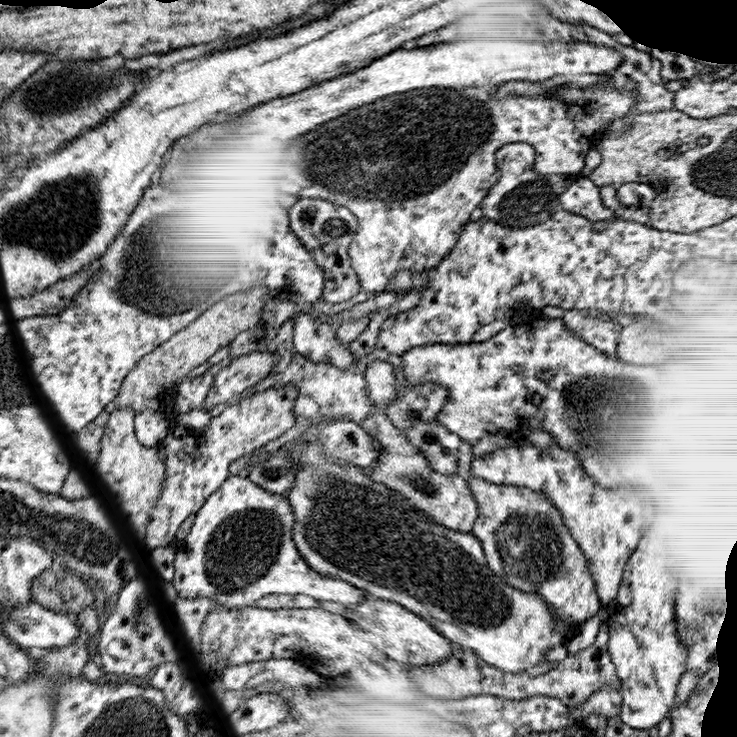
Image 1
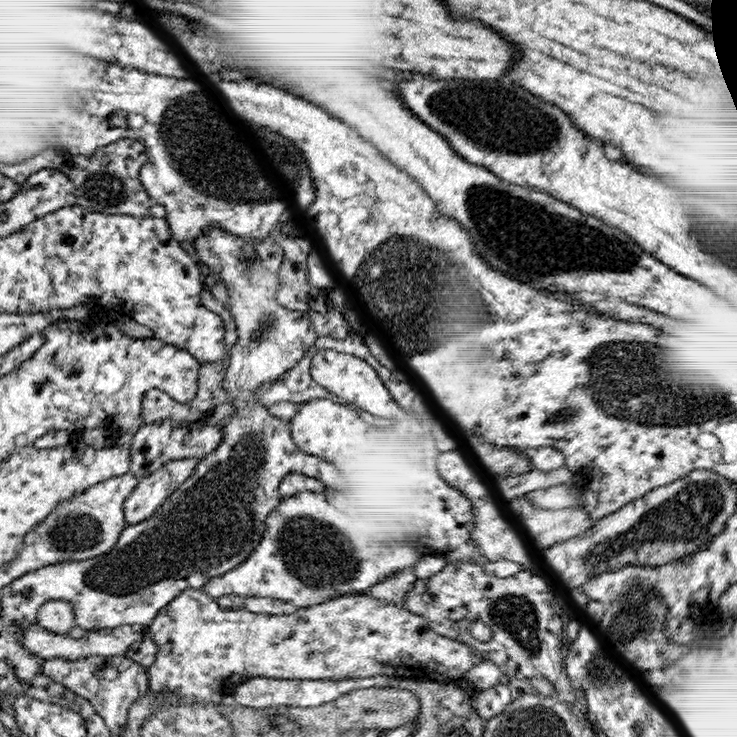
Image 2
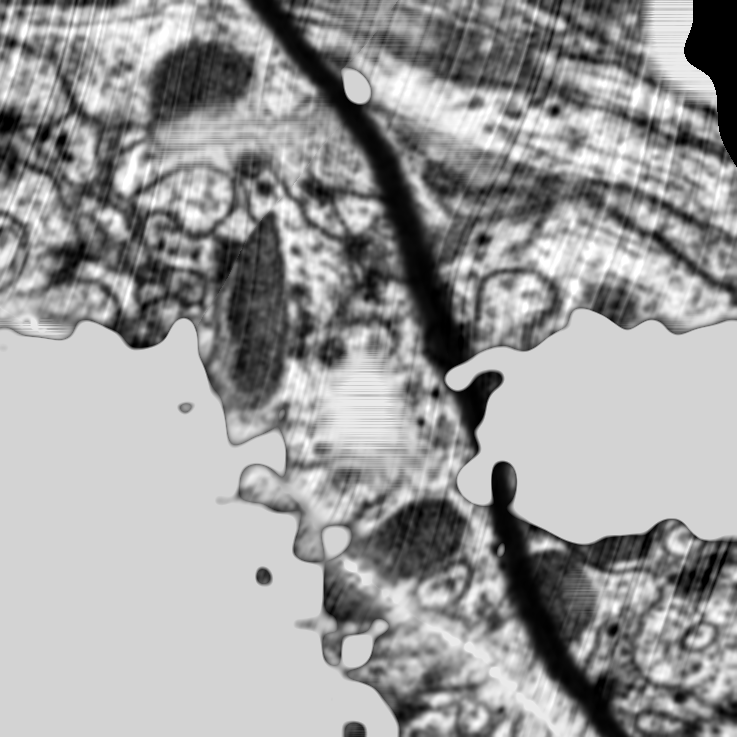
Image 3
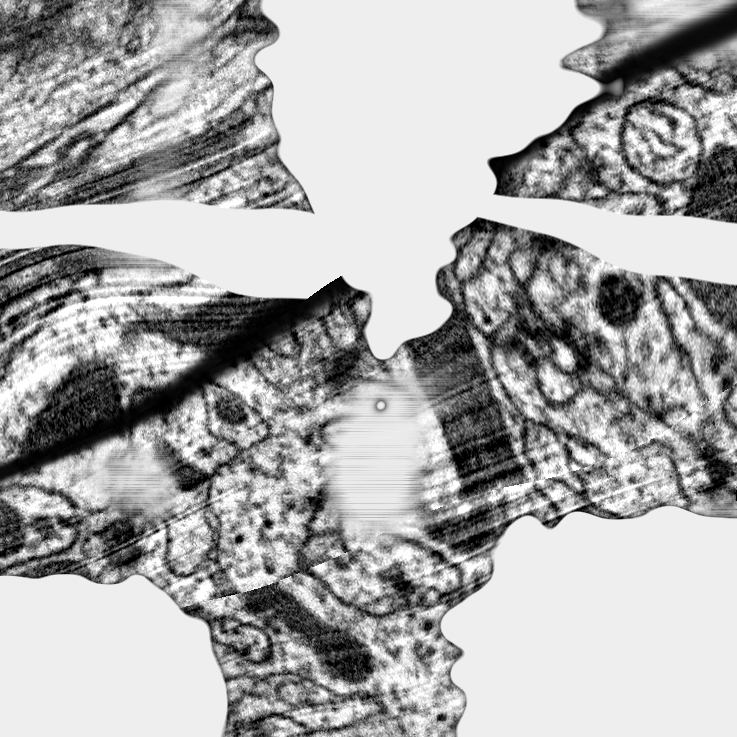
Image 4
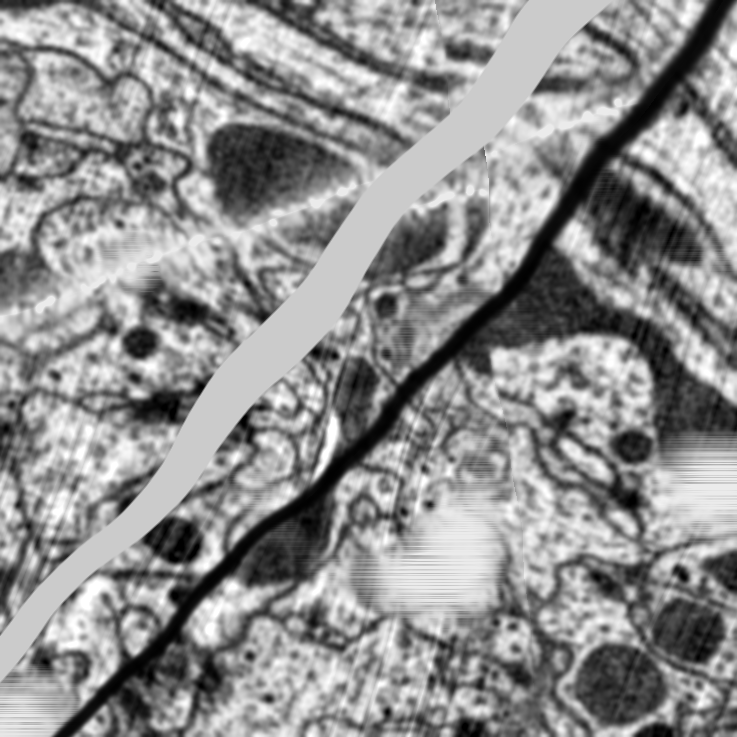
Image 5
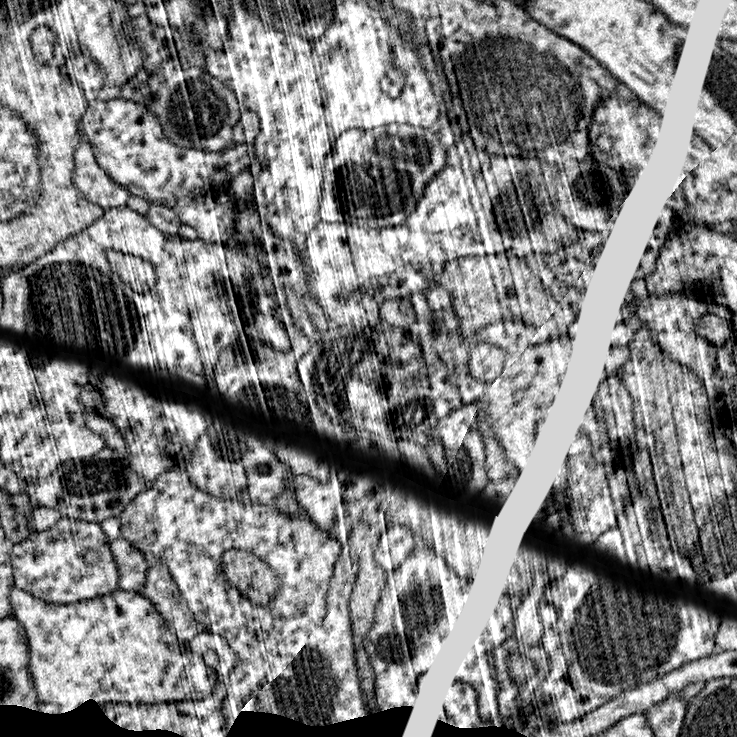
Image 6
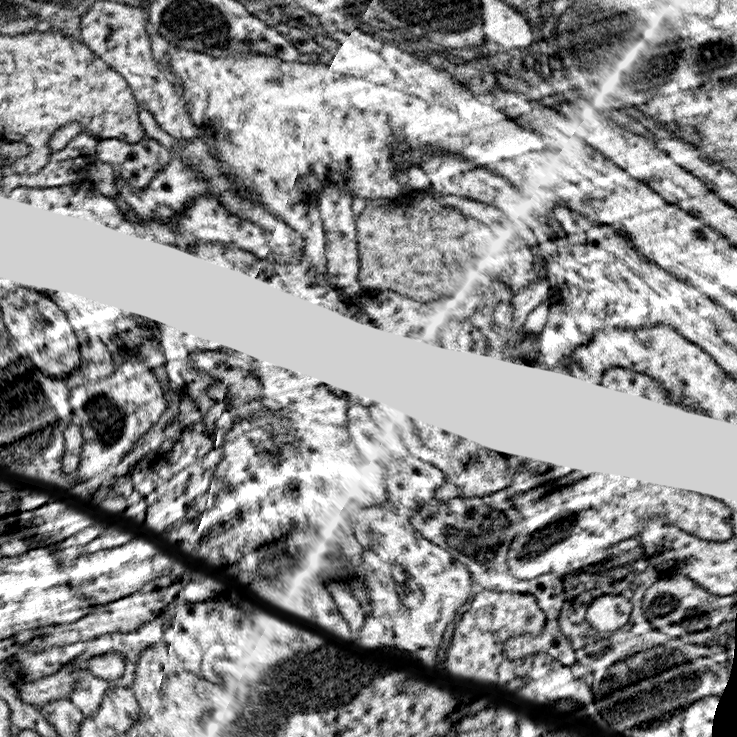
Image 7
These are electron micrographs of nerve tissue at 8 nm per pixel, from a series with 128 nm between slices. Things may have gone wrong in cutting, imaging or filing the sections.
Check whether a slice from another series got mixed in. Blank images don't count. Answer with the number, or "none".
none

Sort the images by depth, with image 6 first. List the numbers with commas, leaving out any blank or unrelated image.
6, 1, 2, 5, 4, 3, 7

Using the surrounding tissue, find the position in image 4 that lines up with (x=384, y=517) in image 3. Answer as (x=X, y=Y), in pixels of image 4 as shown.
(x=301, y=586)

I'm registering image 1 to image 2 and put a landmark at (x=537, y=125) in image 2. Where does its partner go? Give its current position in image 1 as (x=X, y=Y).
(x=39, y=96)

